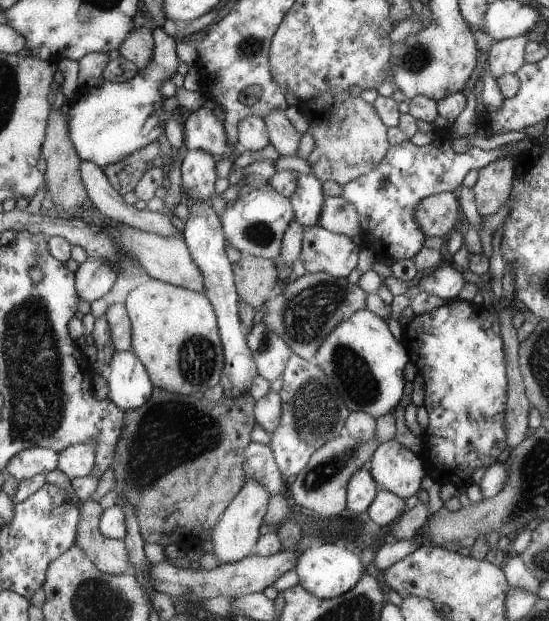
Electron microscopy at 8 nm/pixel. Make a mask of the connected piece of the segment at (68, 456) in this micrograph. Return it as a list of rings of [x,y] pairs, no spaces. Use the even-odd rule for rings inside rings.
[[[95,439],[69,445],[58,453],[57,468],[69,479],[90,475],[96,448],[97,441]]]

